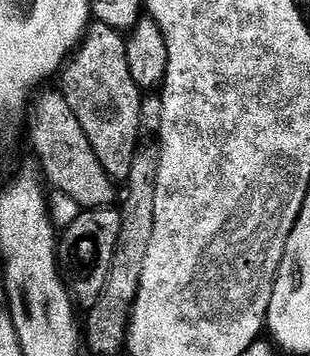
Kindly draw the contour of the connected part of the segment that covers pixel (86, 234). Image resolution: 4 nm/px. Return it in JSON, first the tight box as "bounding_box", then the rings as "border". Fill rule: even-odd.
{"bounding_box":[59,208,121,310],"border":[[[88,208],[80,211],[77,222],[66,225],[59,242],[59,266],[67,289],[80,309],[90,310],[101,298],[105,282],[109,278],[109,266],[113,266],[113,250],[117,246],[117,234],[121,234],[119,208]]]}

